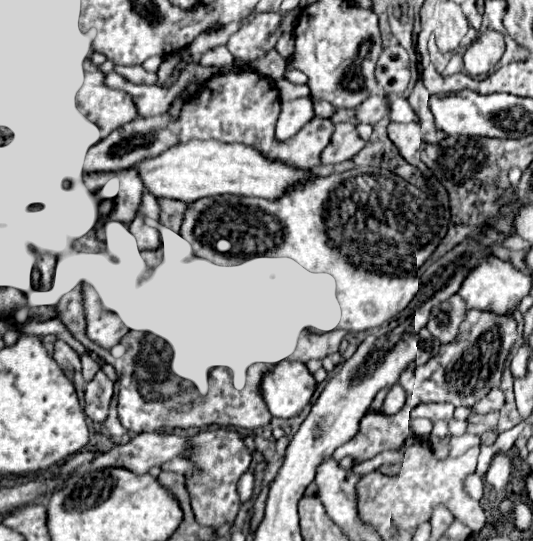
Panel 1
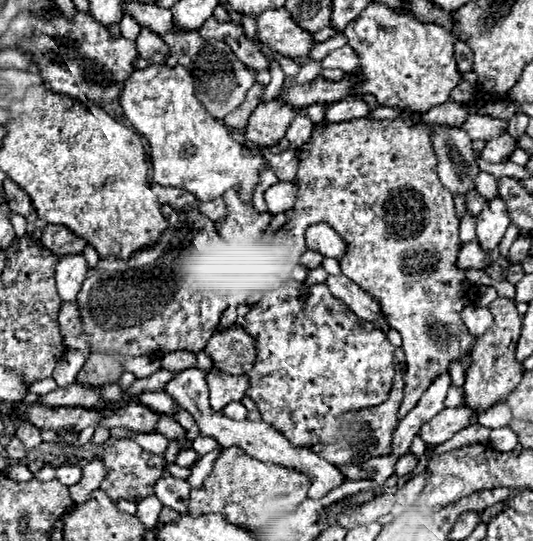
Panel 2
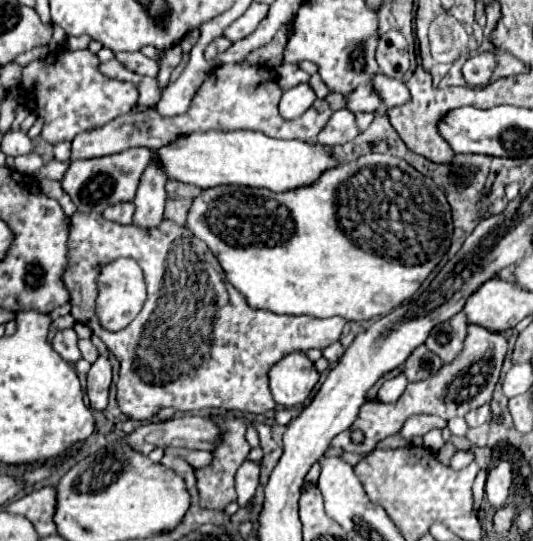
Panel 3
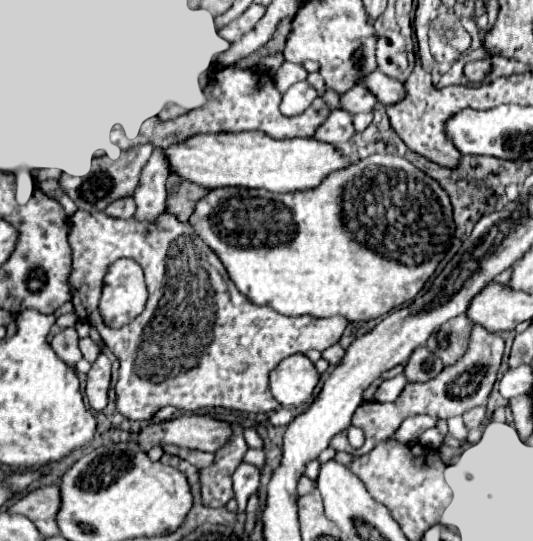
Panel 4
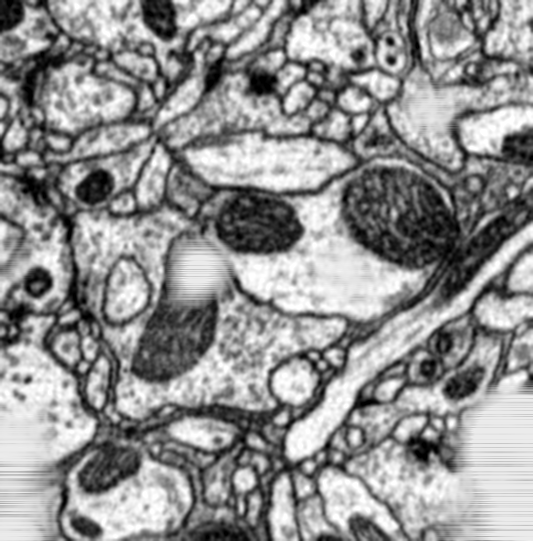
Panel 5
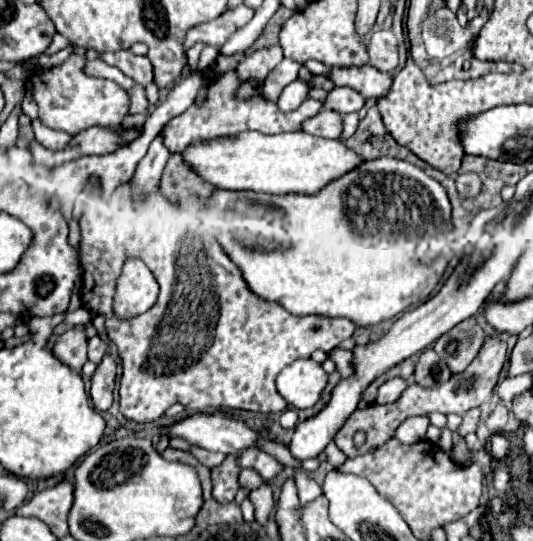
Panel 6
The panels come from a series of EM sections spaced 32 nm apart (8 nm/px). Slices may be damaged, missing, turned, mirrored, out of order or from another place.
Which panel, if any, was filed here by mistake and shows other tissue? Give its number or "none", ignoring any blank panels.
2

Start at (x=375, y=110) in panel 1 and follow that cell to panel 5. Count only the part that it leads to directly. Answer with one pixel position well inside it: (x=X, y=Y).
(x=351, y=100)

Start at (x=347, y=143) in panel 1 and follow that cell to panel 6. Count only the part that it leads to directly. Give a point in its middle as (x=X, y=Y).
(x=328, y=124)

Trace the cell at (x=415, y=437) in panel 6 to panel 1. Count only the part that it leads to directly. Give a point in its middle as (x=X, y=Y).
(x=433, y=411)

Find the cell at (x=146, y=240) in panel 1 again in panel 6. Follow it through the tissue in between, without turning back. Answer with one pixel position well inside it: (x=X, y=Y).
(x=148, y=177)

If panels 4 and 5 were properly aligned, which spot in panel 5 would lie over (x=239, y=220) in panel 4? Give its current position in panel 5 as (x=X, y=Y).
(x=239, y=220)

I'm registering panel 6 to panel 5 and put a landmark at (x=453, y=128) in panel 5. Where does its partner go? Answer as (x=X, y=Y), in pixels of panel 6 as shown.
(x=447, y=127)

